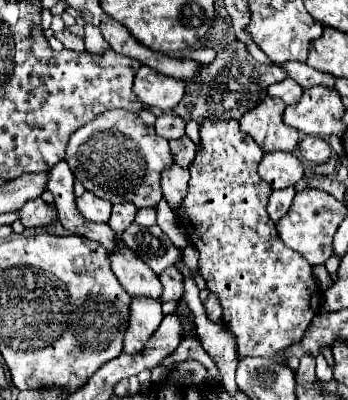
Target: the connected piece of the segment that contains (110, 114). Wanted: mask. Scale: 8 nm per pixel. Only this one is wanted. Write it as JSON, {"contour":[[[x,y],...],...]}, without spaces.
{"contour":[[[108,110],[70,136],[64,160],[88,192],[112,204],[132,202],[144,208],[160,202],[160,172],[172,162],[172,154],[168,142],[156,136],[156,130],[146,126],[138,114]]]}

